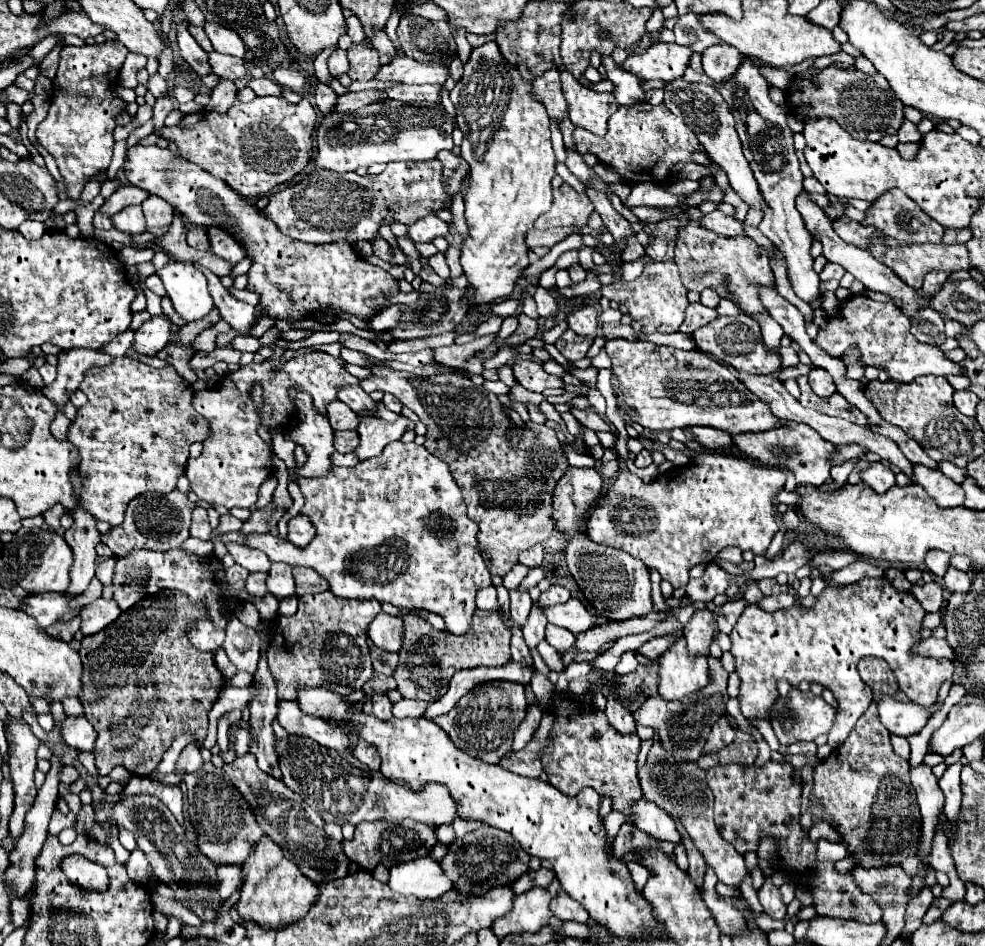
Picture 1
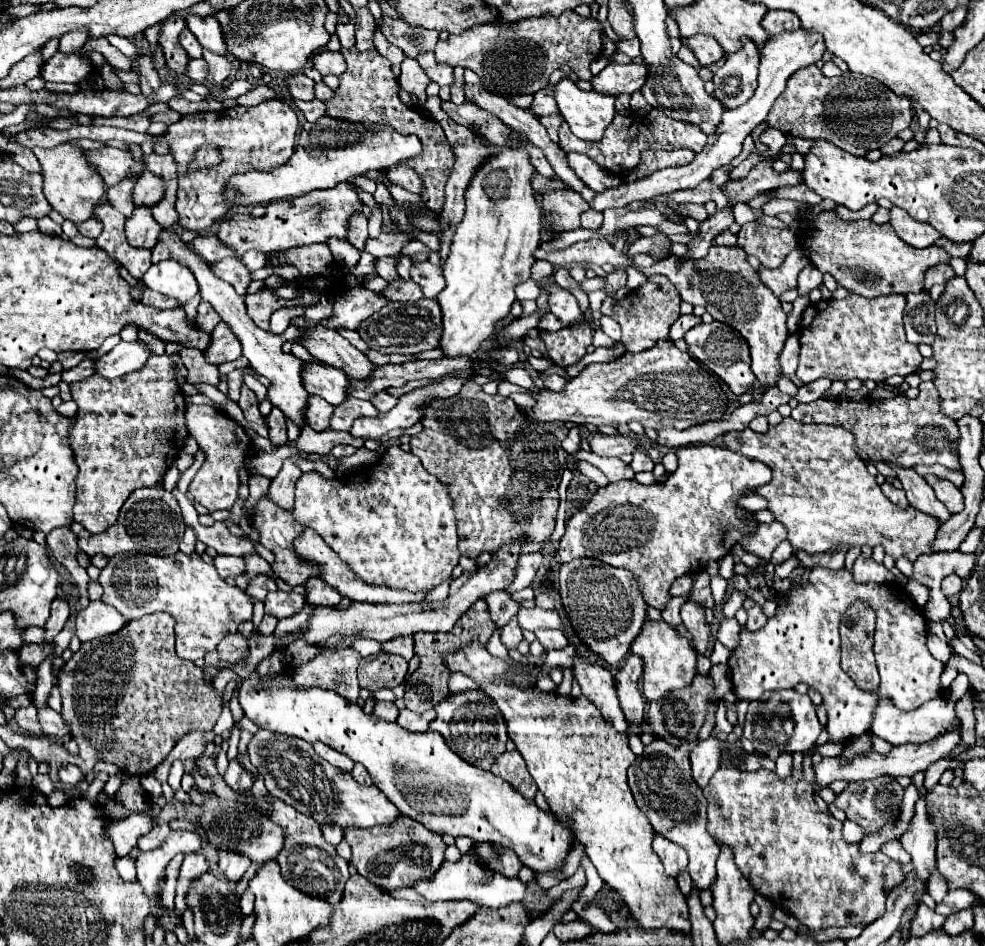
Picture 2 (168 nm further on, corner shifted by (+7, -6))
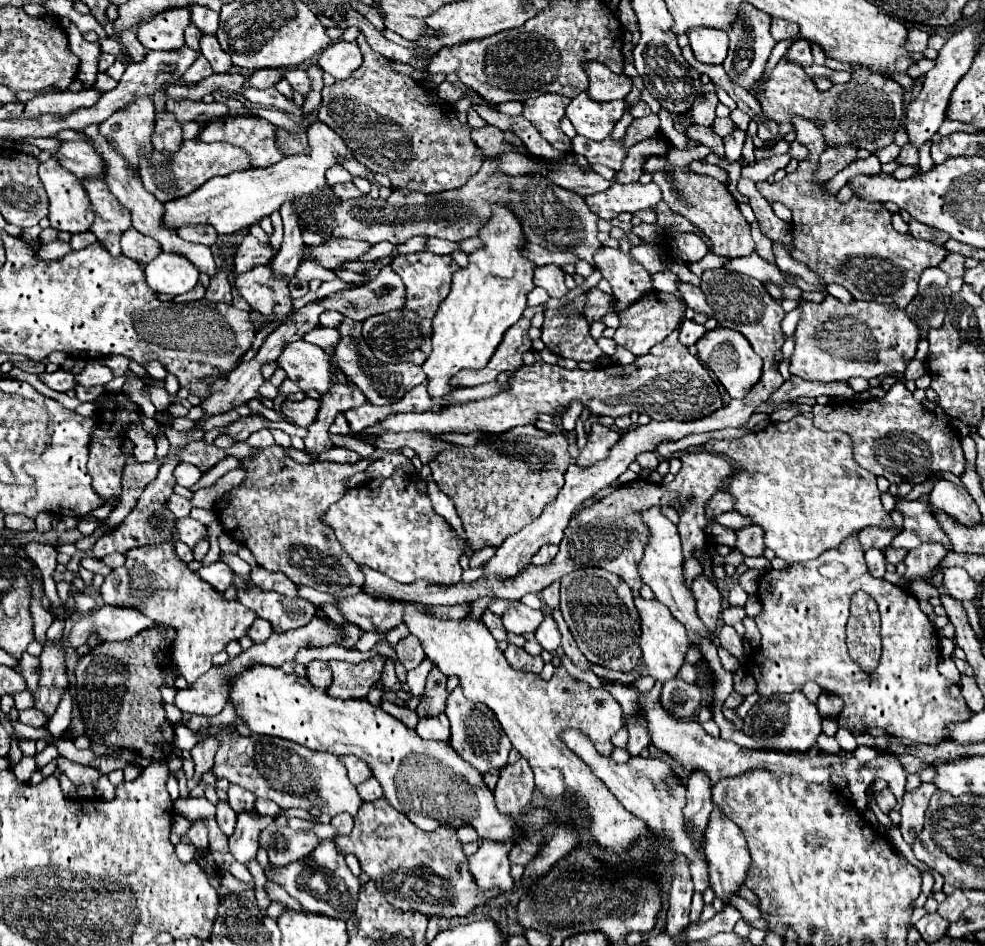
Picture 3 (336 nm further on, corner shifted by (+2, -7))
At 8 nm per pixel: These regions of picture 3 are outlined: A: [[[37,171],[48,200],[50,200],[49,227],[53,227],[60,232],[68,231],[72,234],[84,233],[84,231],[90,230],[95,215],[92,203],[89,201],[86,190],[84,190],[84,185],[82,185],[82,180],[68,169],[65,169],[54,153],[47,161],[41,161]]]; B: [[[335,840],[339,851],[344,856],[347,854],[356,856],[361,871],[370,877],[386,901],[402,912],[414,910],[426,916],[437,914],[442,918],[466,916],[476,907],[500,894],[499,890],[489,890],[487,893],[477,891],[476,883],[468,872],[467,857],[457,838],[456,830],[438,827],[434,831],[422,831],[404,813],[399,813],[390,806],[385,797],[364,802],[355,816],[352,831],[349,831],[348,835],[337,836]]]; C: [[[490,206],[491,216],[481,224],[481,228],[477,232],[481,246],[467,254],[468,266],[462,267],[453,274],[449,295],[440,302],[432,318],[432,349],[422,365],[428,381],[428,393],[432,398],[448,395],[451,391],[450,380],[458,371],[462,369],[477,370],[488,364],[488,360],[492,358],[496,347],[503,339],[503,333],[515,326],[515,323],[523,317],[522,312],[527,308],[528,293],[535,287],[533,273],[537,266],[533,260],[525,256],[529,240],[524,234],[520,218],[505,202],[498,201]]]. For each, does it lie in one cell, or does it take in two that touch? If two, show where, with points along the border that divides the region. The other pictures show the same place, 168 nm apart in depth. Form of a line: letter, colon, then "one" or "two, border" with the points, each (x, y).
A: one
B: one
C: one

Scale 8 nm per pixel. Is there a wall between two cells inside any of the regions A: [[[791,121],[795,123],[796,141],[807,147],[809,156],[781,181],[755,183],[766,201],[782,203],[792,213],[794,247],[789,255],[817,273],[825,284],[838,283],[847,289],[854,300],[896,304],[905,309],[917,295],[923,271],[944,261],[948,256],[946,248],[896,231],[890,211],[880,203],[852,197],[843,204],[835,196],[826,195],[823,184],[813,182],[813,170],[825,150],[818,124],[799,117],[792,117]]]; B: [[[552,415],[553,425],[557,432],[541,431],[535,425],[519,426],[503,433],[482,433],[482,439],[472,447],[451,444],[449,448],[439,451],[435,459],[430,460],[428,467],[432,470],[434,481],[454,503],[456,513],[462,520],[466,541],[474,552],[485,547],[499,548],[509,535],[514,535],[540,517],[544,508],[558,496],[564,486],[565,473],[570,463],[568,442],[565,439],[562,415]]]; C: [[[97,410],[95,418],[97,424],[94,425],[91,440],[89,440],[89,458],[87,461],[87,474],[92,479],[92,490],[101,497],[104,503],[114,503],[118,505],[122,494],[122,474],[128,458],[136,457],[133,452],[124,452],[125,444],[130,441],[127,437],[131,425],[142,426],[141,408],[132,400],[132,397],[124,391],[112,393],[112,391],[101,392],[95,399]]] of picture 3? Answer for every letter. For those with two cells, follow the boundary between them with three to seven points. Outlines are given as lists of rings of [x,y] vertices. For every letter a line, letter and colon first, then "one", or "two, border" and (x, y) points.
A: one
B: one
C: one

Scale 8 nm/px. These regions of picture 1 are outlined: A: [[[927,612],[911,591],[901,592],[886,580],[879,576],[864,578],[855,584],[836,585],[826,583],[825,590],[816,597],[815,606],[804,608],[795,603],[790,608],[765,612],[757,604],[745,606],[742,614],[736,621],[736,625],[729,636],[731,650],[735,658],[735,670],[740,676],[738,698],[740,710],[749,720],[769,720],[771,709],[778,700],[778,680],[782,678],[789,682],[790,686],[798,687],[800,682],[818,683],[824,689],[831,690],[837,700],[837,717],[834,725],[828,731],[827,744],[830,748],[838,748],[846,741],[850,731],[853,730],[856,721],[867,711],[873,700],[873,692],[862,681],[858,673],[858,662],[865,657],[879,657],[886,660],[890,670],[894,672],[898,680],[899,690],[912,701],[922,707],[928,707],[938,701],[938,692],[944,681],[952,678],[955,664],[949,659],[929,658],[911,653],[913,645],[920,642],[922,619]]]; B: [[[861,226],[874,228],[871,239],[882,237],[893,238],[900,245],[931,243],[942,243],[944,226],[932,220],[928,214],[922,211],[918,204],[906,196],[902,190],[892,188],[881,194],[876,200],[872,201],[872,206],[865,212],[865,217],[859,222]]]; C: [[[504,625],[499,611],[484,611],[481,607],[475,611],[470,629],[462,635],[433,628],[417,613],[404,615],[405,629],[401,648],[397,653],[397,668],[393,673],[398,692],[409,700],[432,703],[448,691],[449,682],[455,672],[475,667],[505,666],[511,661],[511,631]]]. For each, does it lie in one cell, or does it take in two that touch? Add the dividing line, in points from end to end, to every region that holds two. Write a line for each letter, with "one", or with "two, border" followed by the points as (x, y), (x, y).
A: one
B: one
C: one

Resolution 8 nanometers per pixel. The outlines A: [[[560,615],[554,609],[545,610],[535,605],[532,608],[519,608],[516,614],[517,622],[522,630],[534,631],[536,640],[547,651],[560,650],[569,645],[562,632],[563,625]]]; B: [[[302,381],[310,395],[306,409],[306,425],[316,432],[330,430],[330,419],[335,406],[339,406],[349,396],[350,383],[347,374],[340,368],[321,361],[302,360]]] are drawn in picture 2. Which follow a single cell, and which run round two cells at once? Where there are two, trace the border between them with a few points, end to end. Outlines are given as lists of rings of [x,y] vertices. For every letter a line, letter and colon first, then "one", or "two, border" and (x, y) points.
A: two, border (561, 629), (540, 628), (534, 631)
B: two, border (310, 395), (315, 394), (328, 401), (334, 407)

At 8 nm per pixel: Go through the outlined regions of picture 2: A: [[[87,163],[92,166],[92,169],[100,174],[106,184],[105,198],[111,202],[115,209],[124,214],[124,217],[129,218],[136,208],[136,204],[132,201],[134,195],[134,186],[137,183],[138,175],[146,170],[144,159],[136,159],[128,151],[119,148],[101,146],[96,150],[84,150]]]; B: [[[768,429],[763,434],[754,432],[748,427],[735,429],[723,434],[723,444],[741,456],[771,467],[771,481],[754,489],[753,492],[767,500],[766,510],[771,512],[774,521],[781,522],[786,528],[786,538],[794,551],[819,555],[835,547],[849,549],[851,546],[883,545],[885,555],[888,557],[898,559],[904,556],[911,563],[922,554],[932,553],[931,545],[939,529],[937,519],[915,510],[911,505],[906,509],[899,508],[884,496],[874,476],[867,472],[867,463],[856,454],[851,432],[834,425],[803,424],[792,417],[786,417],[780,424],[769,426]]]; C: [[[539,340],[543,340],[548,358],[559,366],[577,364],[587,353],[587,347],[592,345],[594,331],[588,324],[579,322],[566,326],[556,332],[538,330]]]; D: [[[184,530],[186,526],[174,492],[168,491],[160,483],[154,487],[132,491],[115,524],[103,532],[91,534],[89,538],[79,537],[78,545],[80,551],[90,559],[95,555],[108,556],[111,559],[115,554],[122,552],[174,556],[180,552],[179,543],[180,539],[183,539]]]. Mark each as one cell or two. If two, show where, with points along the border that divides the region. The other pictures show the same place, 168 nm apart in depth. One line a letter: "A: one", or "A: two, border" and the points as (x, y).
A: two, border (137, 177), (127, 176), (117, 184), (106, 187)
B: one
C: one
D: one

